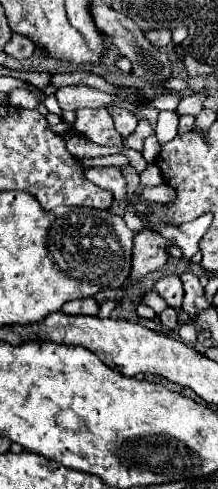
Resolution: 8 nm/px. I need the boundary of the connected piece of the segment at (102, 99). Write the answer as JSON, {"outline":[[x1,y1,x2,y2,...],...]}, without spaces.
{"outline":[[86,85,62,87,56,91,56,99,62,111,76,111,78,107,108,107,120,101,120,97,114,93,102,93]]}

